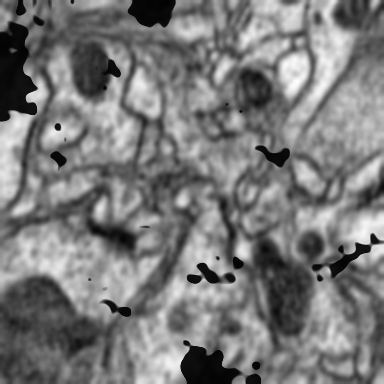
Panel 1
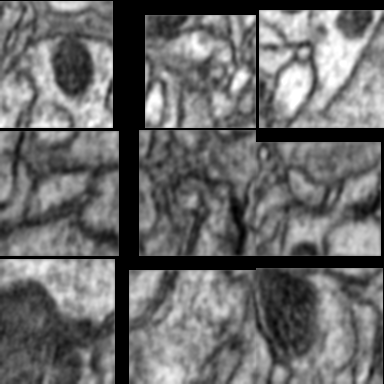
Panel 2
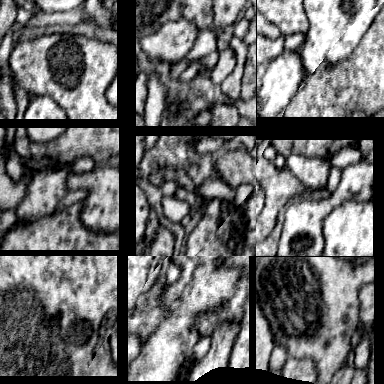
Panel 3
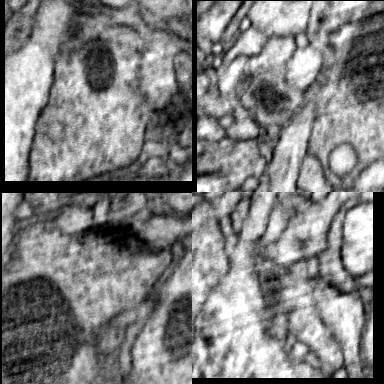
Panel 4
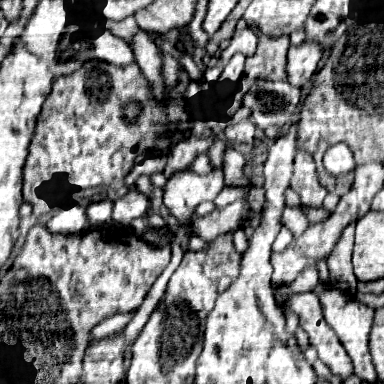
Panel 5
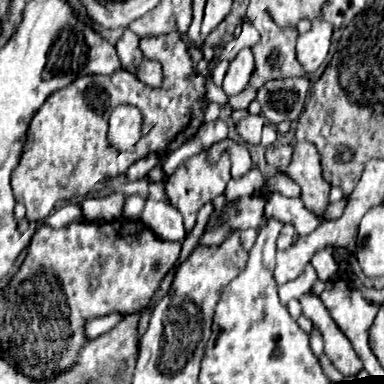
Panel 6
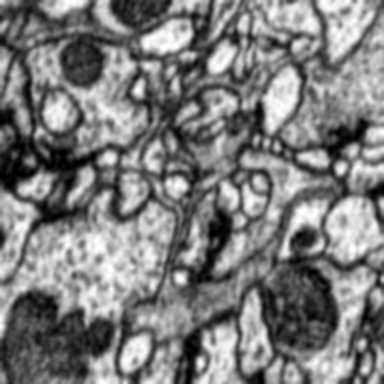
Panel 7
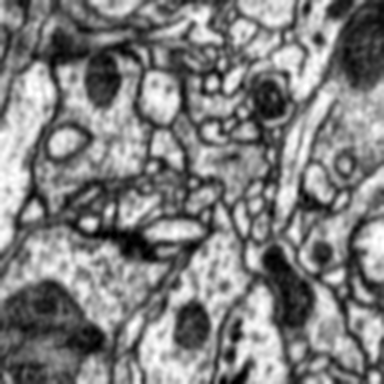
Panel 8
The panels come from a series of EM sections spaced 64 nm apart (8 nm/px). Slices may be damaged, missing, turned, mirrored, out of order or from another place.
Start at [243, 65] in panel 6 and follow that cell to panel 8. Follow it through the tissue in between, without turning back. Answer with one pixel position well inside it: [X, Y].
[234, 77]

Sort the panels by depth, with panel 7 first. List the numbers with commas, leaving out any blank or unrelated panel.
7, 3, 2, 1, 8, 4, 5, 6

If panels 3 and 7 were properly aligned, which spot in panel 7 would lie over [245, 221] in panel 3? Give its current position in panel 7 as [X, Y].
[230, 222]

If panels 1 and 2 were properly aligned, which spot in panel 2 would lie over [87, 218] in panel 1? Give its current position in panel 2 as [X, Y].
[78, 220]

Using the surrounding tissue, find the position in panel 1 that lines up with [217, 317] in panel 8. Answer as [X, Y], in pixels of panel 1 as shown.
[208, 311]

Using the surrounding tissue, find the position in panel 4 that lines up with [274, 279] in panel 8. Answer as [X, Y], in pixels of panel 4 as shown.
[254, 266]

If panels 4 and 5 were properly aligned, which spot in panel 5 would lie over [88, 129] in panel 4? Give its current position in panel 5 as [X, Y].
[84, 140]

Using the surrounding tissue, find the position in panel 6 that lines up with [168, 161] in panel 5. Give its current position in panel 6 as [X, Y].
[175, 154]

